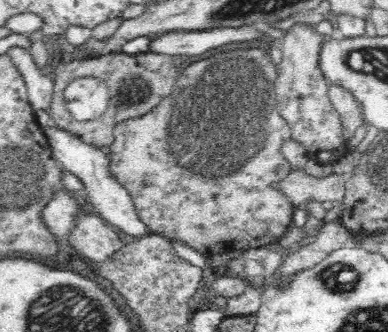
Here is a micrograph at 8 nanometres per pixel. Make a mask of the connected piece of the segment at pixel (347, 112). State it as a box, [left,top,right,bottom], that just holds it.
[327,85,366,142]

